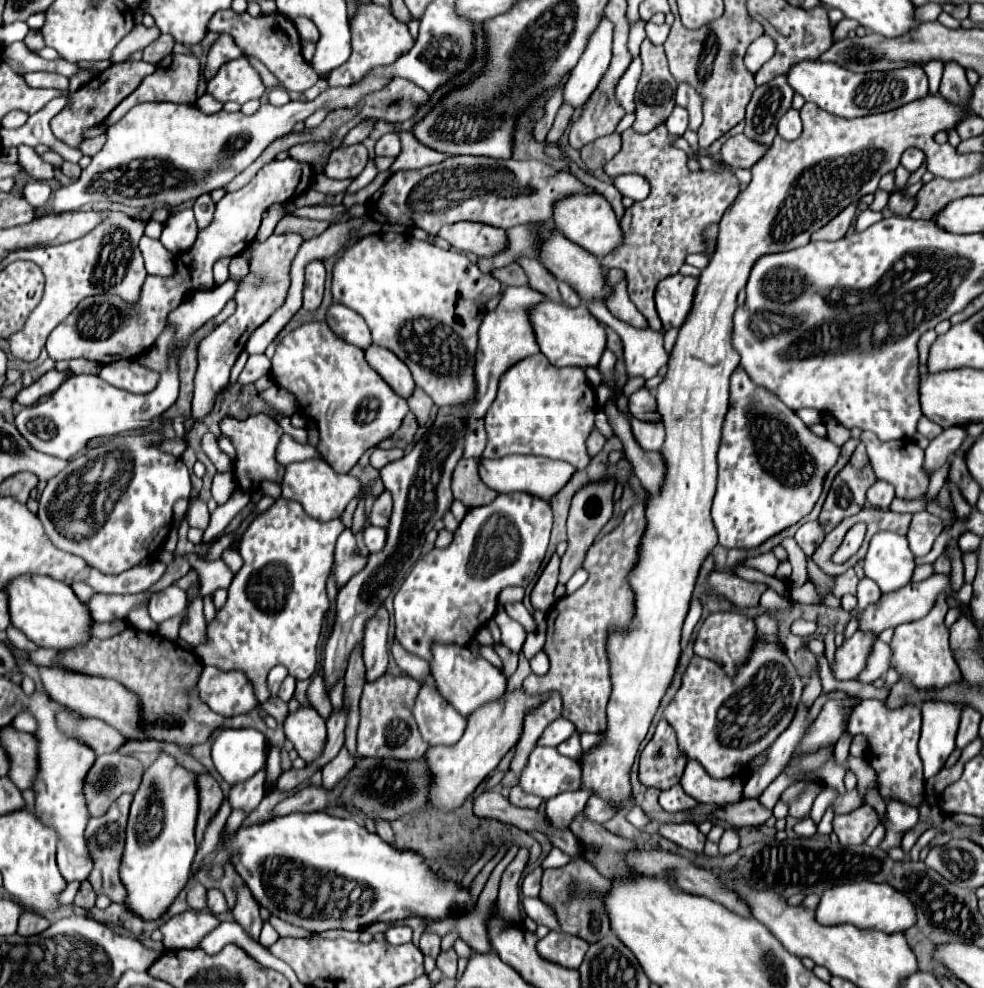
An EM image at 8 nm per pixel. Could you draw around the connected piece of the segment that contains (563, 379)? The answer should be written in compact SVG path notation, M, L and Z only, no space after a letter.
M534 354L514 364L500 380L498 396L484 416L488 446L484 458L502 458L508 454L534 454L550 460L562 460L582 470L588 466L586 438L594 428L596 396L582 368L556 368L546 356Z

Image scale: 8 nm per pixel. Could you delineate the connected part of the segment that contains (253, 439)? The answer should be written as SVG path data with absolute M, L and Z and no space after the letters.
M256 414L256 416L248 416L246 420L234 420L234 418L224 418L220 422L222 432L232 440L238 456L234 462L234 474L238 480L238 486L242 490L254 492L260 486L260 480L268 478L272 482L280 482L284 476L284 468L278 466L276 462L276 446L282 438L282 428L276 420L272 420L266 414Z

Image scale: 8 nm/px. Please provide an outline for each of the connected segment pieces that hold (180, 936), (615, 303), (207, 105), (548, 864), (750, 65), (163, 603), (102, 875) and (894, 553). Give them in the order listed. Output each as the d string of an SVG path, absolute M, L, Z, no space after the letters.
M186 910L160 926L160 932L164 934L162 944L168 950L196 948L198 942L216 926L218 926L218 918L212 912Z
M626 280L618 282L612 292L606 296L606 308L616 316L618 320L632 324L634 328L648 328L648 322L640 316L636 306L630 302L628 292L626 292Z
M204 94L202 98L198 98L196 104L198 104L198 108L202 108L202 112L206 112L206 114L216 114L216 112L222 110L222 102L214 100L210 94Z
M552 848L552 852L544 858L542 862L542 868L562 868L570 862L570 856L566 856L562 850L558 848Z
M768 36L756 38L756 40L750 44L750 48L748 48L746 56L744 56L744 66L746 66L746 70L752 72L752 74L756 74L758 68L772 58L774 48L776 48L776 46L774 46L774 40L772 40L772 38L768 38Z
M176 584L150 596L150 604L148 604L148 612L154 622L164 622L172 616L178 616L184 608L186 608L186 592Z
M122 794L118 800L114 800L114 804L108 808L104 816L90 818L88 828L86 828L86 840L90 846L90 854L94 858L94 870L88 876L88 880L96 894L106 894L112 902L124 902L126 898L126 890L122 888L122 882L118 878L118 866L124 852L124 830L126 830L126 820L128 820L132 798L134 798L132 794Z
M878 532L872 536L864 558L864 574L874 580L884 594L906 586L914 568L916 564L906 536L898 536L896 532Z

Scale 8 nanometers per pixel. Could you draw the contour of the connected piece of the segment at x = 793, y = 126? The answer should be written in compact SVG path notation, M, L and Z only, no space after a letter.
M788 110L778 122L778 136L784 140L796 140L802 132L802 120L798 110Z

